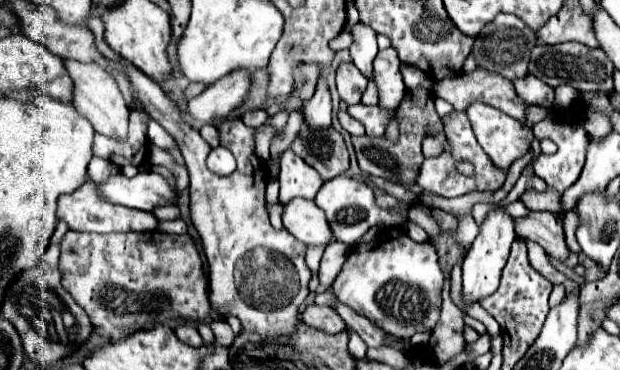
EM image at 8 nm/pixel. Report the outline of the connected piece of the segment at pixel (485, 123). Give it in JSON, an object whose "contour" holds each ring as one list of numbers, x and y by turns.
{"contour":[[479,101,471,103,467,107,467,117,471,121,473,133,479,141,479,145,483,147,483,151,489,155,489,159,503,171,509,169,509,165,523,157,529,149,531,149,531,141,533,141,533,131,529,127,521,127,515,119,511,119,509,115,505,115,503,111,491,107,491,105,483,105]]}

